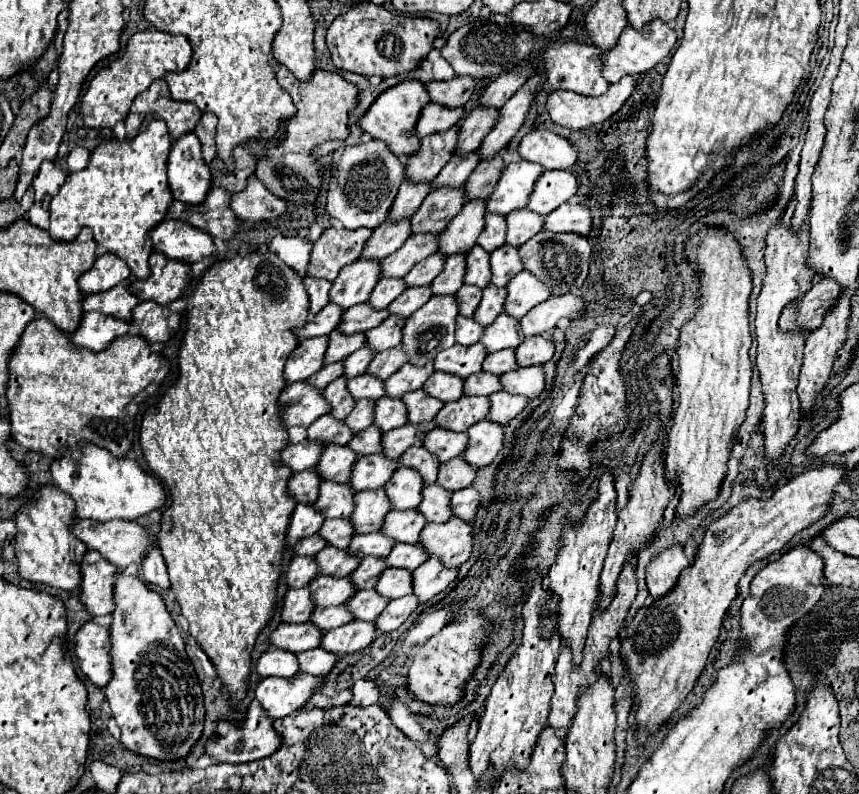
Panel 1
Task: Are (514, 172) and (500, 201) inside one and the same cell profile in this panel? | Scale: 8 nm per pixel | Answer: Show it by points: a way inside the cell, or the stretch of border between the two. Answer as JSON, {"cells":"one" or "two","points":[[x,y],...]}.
{"cells":"one","points":[[513,197]]}

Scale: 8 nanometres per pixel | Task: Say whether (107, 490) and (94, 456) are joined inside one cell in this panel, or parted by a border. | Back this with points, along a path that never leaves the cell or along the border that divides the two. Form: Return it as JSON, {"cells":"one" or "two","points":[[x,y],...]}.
{"cells":"one","points":[[108,489]]}

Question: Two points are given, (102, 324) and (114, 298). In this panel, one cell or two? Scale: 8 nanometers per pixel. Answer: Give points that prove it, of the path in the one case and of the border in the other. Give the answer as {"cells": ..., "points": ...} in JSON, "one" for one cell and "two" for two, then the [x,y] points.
{"cells":"two","points":[[84,313],[105,313],[105,315],[118,317],[119,319],[122,319],[123,321],[126,321],[129,324]]}

